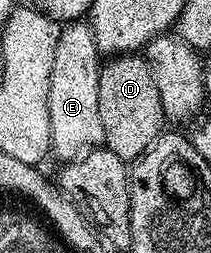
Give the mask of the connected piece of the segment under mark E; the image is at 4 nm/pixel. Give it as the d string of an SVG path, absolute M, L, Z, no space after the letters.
M68 22L57 37L57 49L53 51L53 73L49 73L51 151L59 161L78 159L103 143L101 113L97 113L100 66L101 56L90 22Z

